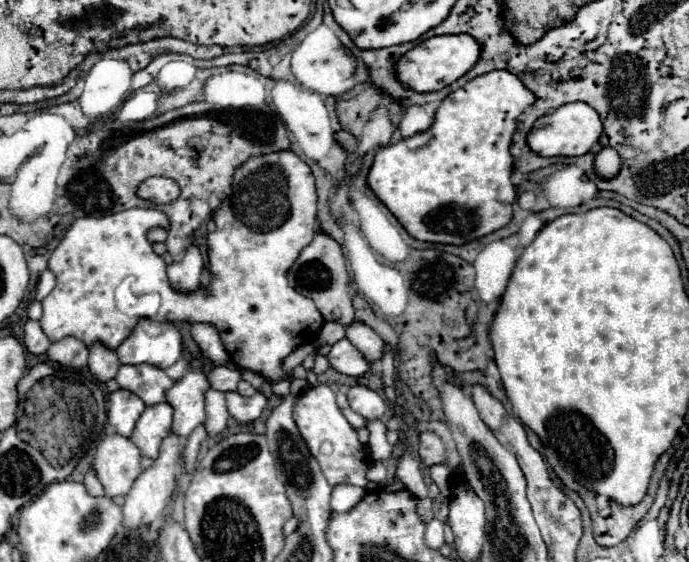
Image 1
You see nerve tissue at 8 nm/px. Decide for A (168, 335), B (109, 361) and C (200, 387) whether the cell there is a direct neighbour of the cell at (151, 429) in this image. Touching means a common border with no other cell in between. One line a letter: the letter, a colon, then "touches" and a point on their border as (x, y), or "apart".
A: apart
B: apart
C: touches (172, 414)

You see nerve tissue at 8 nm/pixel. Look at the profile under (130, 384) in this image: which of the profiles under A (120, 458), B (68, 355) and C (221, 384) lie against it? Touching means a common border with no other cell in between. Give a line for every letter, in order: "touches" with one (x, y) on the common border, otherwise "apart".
A: apart
B: apart
C: apart

